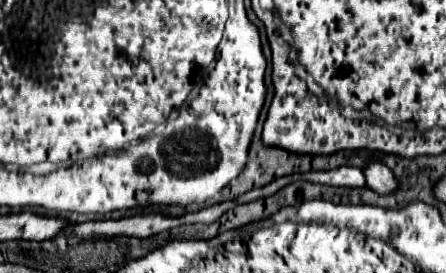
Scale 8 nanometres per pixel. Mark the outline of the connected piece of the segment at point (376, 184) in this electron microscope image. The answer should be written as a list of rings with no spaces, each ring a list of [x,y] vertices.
[[[368,162],[364,168],[364,178],[366,178],[366,186],[372,188],[374,192],[378,194],[388,194],[388,192],[394,192],[398,182],[394,178],[394,174],[380,162]]]

